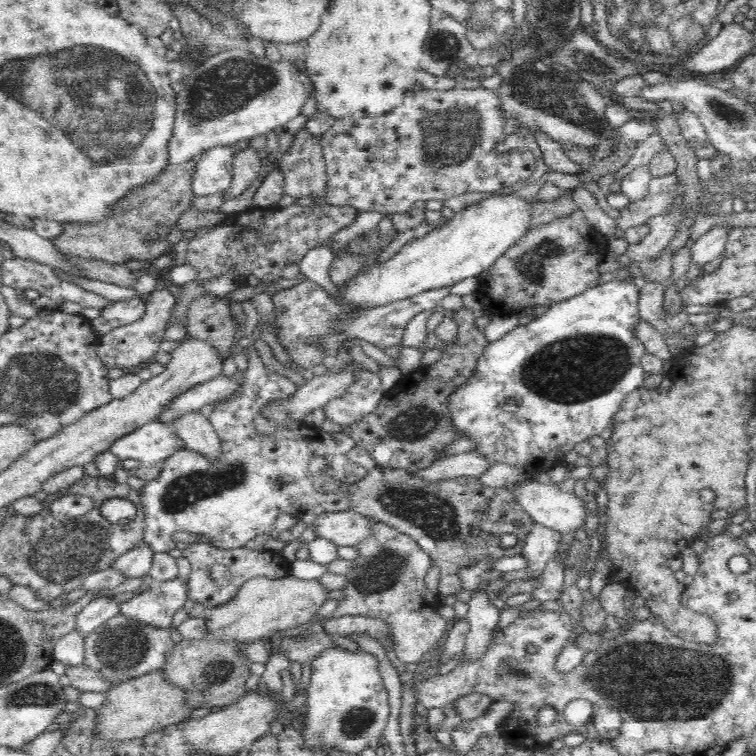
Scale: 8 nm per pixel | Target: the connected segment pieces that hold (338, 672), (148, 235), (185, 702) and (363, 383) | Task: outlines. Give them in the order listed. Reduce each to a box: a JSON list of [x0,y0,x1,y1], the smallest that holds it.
[[303,644,390,754],[54,159,196,264],[160,576,327,713],[322,372,384,427]]

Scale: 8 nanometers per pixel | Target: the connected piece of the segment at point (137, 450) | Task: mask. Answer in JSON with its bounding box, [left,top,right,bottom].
[110,420,188,465]

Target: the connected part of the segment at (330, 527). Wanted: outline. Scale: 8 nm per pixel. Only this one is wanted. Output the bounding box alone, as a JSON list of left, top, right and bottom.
[310,511,372,547]

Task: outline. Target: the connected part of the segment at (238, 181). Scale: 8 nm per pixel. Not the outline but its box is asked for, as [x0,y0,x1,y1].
[228,147,260,198]

